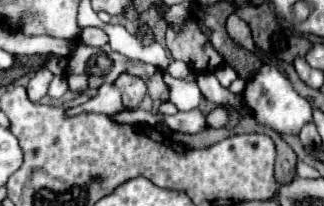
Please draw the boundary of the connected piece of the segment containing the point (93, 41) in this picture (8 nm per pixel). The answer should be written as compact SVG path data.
M86 27L78 41L82 45L88 45L88 47L102 47L102 45L108 43L108 35L98 27Z

